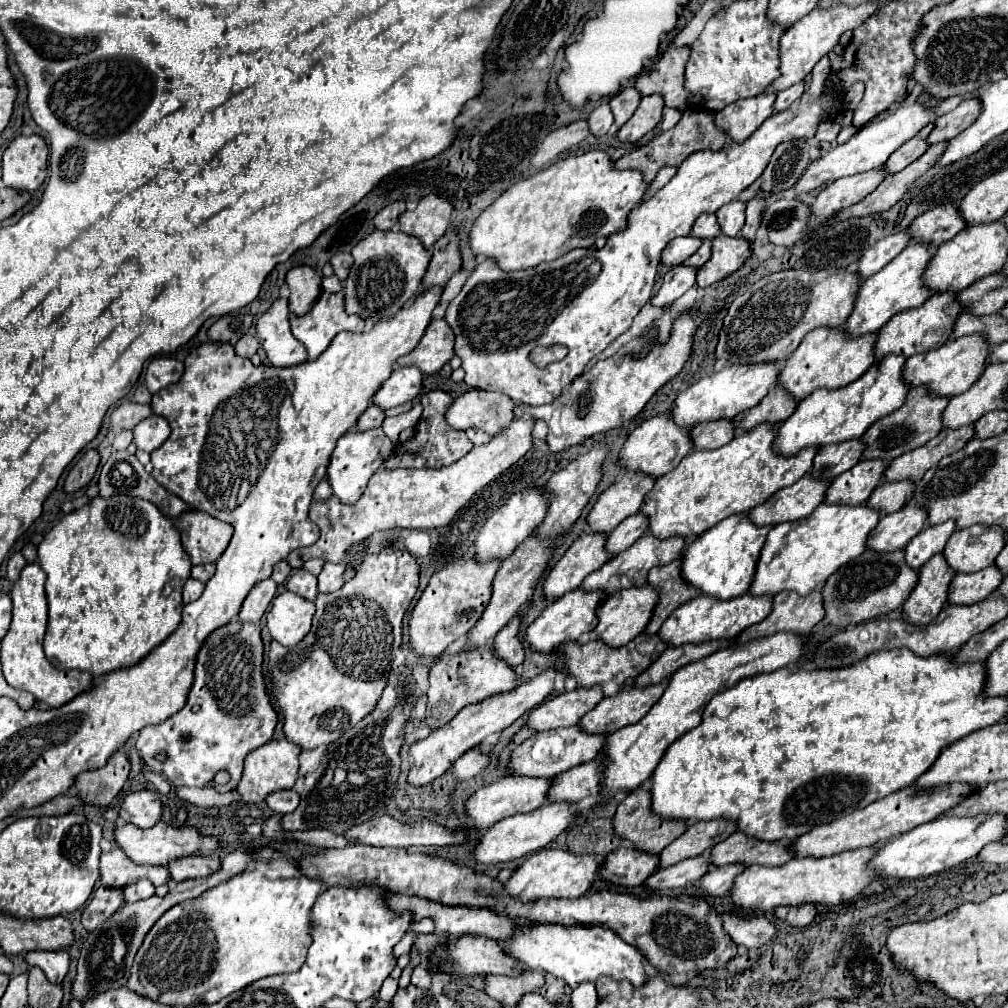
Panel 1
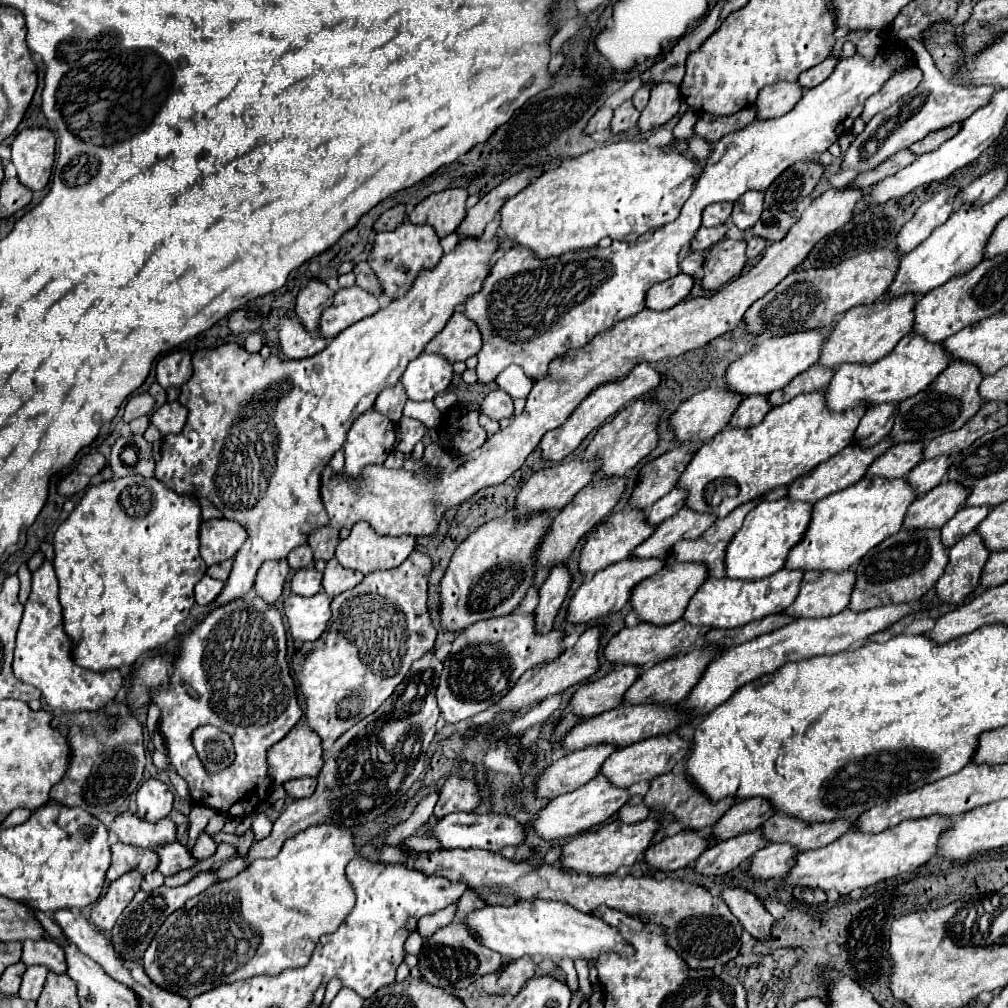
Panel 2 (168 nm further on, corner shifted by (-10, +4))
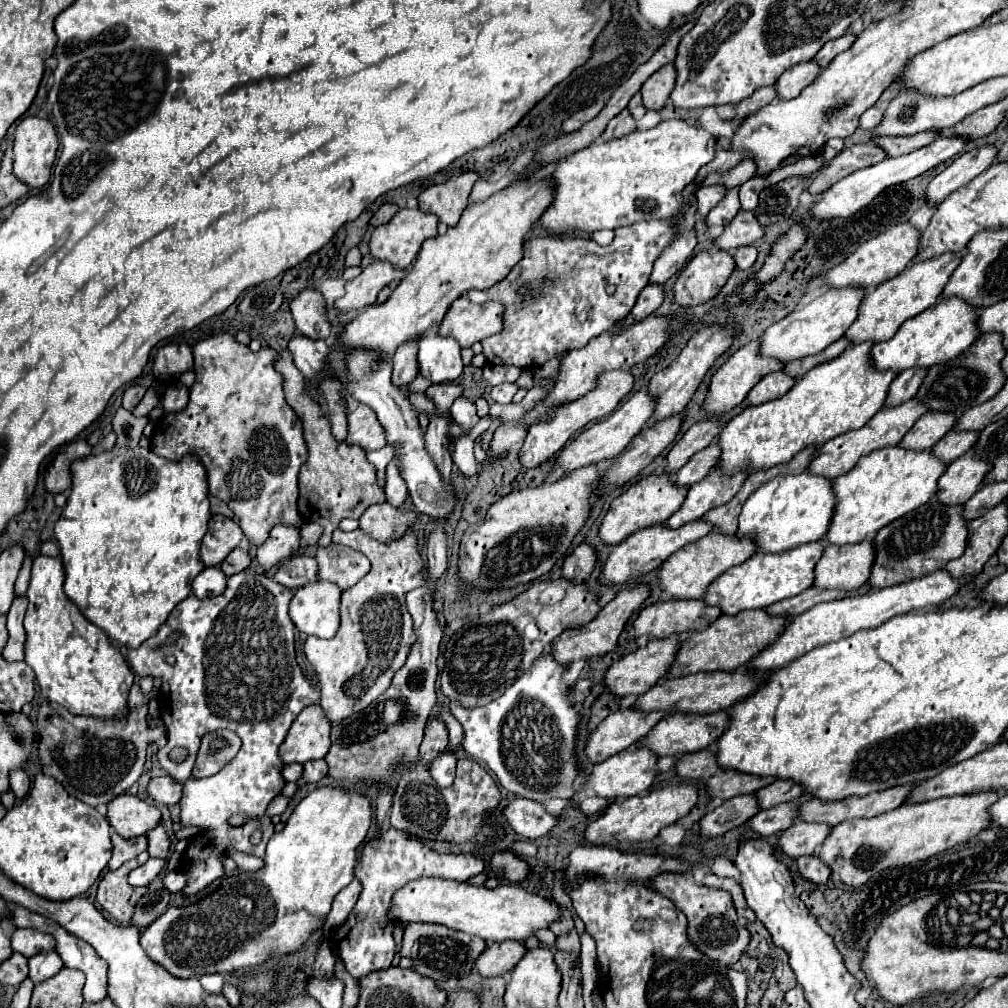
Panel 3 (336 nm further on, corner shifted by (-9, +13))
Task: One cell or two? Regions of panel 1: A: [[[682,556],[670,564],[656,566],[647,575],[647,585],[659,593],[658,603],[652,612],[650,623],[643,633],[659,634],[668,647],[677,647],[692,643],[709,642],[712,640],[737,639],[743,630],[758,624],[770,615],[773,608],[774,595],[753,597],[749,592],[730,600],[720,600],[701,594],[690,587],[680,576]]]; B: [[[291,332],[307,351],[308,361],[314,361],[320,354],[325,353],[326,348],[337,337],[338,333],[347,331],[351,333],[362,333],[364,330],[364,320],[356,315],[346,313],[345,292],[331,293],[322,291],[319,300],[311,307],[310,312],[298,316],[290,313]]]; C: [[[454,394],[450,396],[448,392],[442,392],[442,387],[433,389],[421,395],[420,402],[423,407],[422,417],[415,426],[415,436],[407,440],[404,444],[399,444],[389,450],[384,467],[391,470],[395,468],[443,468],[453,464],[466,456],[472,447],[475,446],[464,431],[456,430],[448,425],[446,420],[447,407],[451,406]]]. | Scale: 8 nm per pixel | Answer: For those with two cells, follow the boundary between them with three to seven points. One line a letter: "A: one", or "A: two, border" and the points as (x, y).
A: two, border (701, 594), (691, 597), (681, 604), (664, 621), (657, 633)
B: one
C: one

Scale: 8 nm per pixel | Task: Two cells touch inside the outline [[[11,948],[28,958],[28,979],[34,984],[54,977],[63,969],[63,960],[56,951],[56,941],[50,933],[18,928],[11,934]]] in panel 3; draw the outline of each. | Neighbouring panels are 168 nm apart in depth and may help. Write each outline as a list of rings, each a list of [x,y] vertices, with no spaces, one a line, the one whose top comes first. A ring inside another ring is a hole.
[[[18,928],[11,934],[11,948],[14,953],[31,958],[38,953],[56,950],[56,941],[50,933],[35,929]]]
[[[48,950],[48,952],[38,953],[28,958],[28,979],[34,984],[41,983],[54,977],[63,969],[63,960],[58,951]]]

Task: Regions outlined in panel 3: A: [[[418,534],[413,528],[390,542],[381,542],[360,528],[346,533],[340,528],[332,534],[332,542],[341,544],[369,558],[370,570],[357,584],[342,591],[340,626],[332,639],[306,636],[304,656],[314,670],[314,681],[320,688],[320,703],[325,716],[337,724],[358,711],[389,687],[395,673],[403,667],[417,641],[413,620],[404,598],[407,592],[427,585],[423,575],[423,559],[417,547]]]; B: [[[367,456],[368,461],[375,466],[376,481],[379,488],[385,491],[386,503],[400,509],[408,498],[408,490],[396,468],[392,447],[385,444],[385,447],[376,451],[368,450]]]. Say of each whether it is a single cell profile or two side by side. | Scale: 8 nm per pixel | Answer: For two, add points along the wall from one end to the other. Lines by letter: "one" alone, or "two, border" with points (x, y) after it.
A: one
B: two, border (393, 459), (385, 470), (384, 488)

